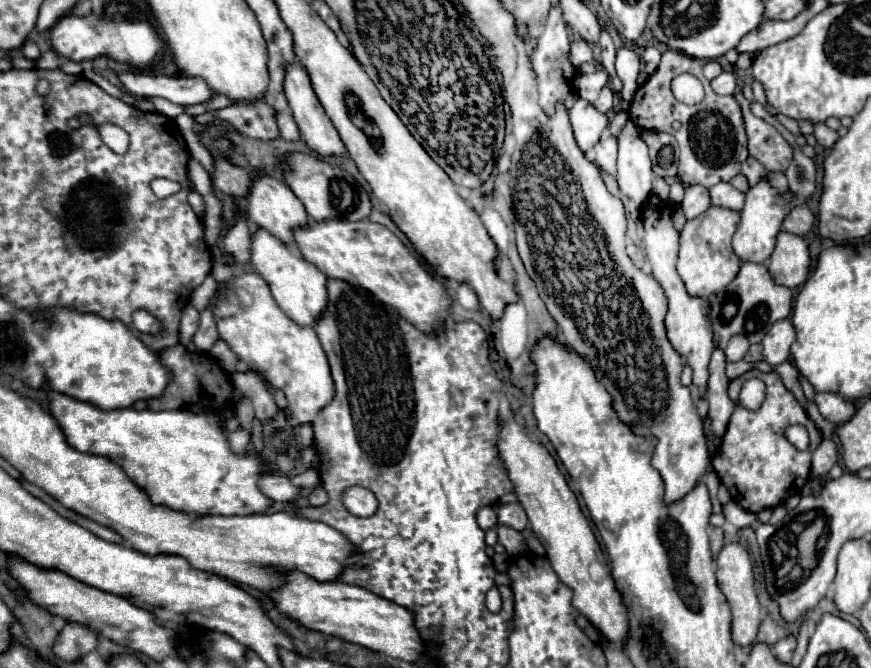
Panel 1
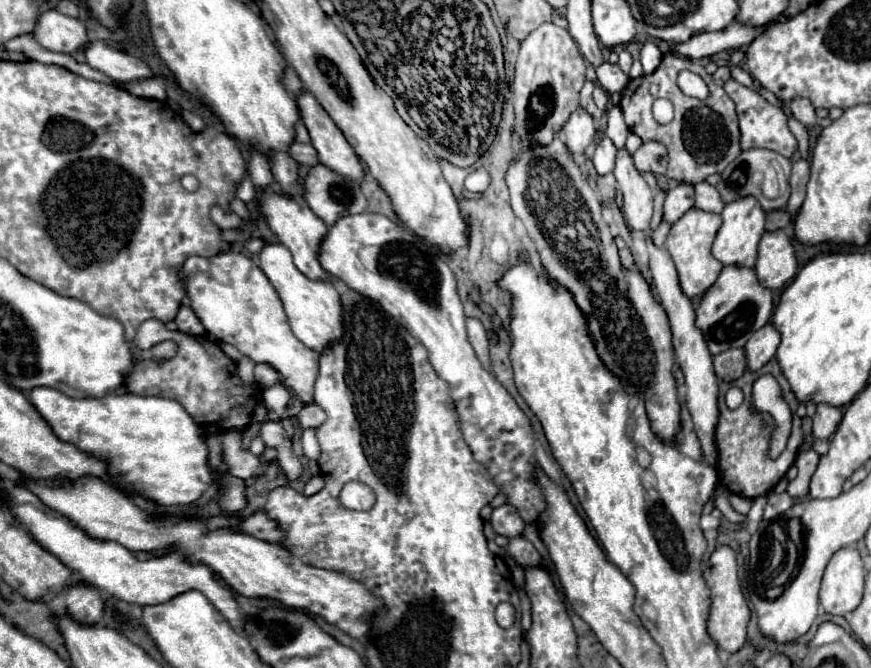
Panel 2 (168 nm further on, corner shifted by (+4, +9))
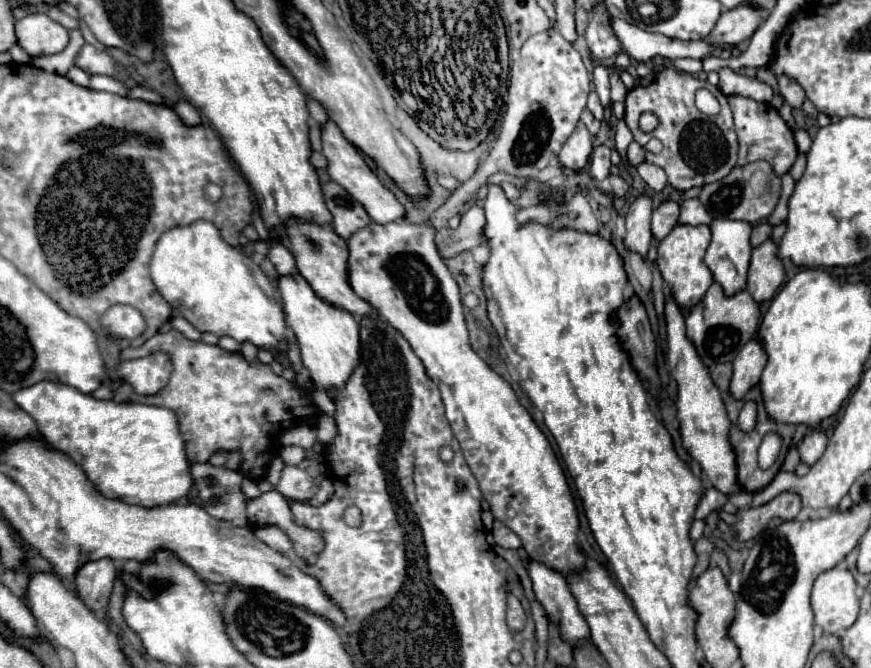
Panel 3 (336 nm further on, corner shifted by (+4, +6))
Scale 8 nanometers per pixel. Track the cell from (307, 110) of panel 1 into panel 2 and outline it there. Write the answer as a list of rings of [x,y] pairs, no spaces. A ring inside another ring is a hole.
[[[303,91],[303,95],[297,95],[297,107],[321,163],[353,181],[361,181],[363,167],[359,163],[359,157],[339,127],[333,123],[333,119],[327,115],[327,111],[317,103],[317,99],[309,91]]]

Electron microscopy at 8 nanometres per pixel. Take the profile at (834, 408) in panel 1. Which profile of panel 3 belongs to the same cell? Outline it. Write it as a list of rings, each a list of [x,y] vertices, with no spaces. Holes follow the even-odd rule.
[[[813,430],[813,432],[807,432],[805,438],[801,440],[799,444],[799,456],[801,456],[801,462],[803,464],[815,464],[821,456],[823,456],[823,450],[827,446],[827,436],[823,430]]]

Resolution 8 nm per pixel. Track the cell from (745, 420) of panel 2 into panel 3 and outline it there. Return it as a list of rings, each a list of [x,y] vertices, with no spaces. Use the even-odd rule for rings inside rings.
[[[753,386],[753,388],[747,392],[747,396],[745,396],[743,400],[733,400],[733,398],[729,396],[729,398],[725,400],[725,406],[727,406],[727,412],[729,412],[729,420],[731,420],[731,444],[733,444],[733,450],[735,450],[735,454],[737,454],[737,480],[739,480],[739,486],[741,486],[743,490],[747,490],[747,492],[759,492],[759,490],[763,490],[763,488],[773,480],[773,476],[779,472],[779,468],[781,468],[781,464],[783,464],[783,458],[785,458],[785,454],[787,454],[787,450],[789,450],[789,442],[791,442],[791,436],[793,436],[793,432],[795,432],[795,426],[775,424],[773,420],[769,420],[767,412],[765,412],[765,408],[763,408],[763,400],[761,400],[761,390],[759,390],[759,386]],[[749,400],[757,404],[757,424],[755,424],[755,428],[753,428],[751,432],[741,432],[741,430],[735,426],[735,422],[737,422],[739,410],[741,410],[743,404],[749,402]],[[769,432],[779,434],[781,440],[783,440],[783,446],[781,446],[781,452],[779,452],[777,462],[775,462],[771,468],[761,470],[759,464],[757,464],[757,450],[759,450],[759,444],[761,444],[763,436],[769,434]]]

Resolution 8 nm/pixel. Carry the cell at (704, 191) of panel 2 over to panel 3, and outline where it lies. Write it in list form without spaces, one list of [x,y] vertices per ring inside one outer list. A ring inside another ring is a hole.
[[[693,198],[693,200],[685,200],[685,202],[681,204],[679,224],[687,224],[687,226],[711,224],[711,216],[709,216],[707,210],[701,206],[701,202],[699,202],[697,198]]]

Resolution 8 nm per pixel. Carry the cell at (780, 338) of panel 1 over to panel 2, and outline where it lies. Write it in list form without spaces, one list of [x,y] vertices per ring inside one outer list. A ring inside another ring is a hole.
[[[767,323],[759,331],[755,331],[755,335],[751,335],[751,339],[745,345],[747,369],[759,371],[767,361],[775,357],[777,347],[779,347],[779,331],[775,331],[775,327]]]

